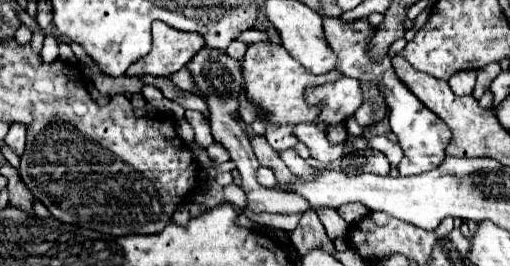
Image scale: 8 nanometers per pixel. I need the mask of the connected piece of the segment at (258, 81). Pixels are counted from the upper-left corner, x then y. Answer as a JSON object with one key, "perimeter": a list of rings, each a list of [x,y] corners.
{"perimeter":[[[255,42],[247,48],[243,60],[243,80],[247,98],[269,112],[271,120],[277,124],[299,124],[299,122],[313,122],[319,118],[323,104],[307,104],[305,90],[307,86],[321,86],[325,82],[335,82],[343,78],[339,70],[331,70],[327,74],[311,74],[307,72],[281,44],[275,42]]]}

